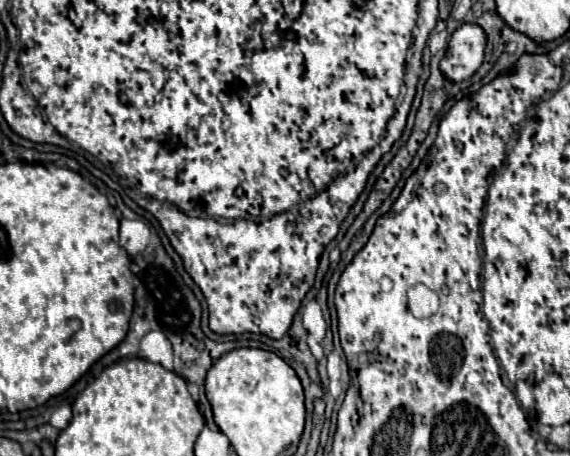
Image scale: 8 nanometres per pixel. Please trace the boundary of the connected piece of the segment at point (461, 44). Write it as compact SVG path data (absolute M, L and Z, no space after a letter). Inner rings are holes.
M463 23L447 45L445 57L439 63L441 73L451 83L461 83L469 79L483 63L485 33L479 25Z

